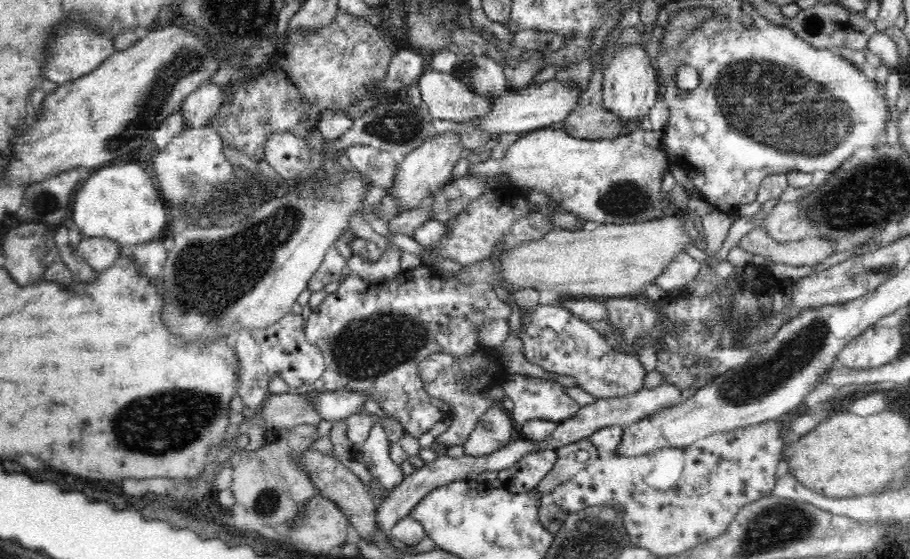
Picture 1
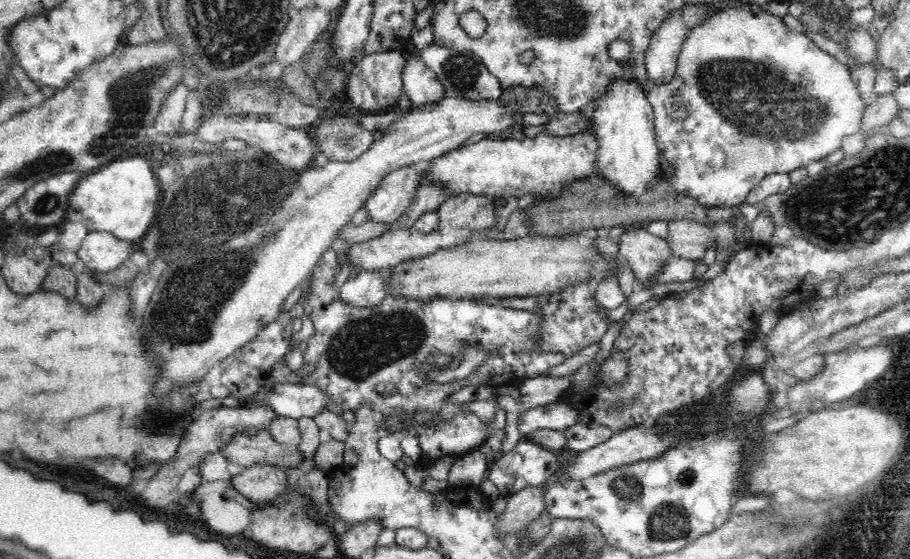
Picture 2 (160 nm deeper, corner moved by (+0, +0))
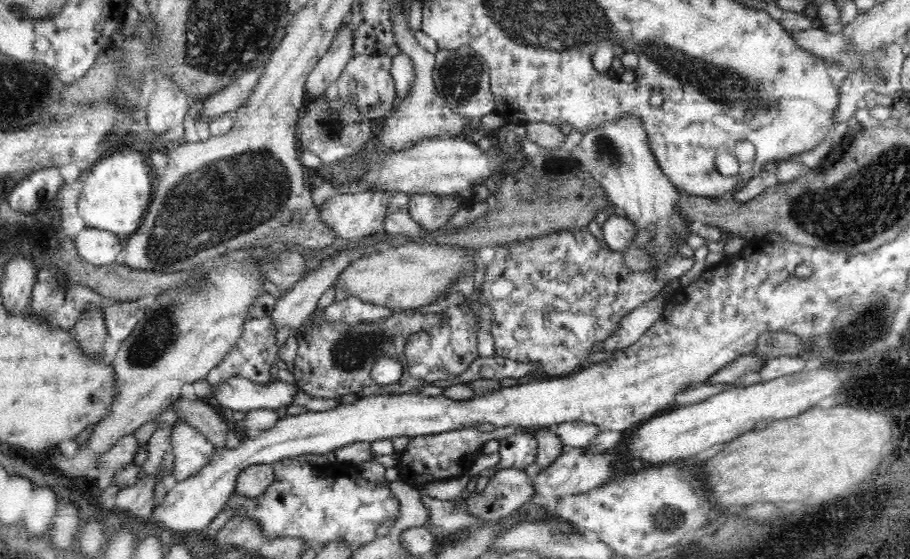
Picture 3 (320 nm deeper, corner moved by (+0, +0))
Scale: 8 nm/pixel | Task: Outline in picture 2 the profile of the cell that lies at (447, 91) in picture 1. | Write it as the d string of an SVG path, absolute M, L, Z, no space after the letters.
M414 53L406 54L402 70L402 90L413 105L436 102L447 96L444 85L436 79L434 72Z

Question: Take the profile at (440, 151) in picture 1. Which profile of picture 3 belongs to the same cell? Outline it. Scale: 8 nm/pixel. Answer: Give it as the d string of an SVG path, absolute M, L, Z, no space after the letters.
M356 190L354 192L341 192L335 196L328 197L318 206L314 206L318 211L315 219L327 225L335 232L336 238L349 241L383 232L382 222L386 217L387 201L383 197L390 197L390 192L370 190Z

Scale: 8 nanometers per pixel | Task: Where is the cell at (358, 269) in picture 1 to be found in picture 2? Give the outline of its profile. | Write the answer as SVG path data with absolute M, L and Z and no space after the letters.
M380 271L361 272L339 288L342 303L360 309L378 306L386 298L385 276Z

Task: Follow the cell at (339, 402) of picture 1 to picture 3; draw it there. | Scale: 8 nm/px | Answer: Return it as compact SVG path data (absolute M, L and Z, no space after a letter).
M230 376L220 384L209 384L210 396L225 410L254 410L272 408L282 412L284 406L294 405L296 387L275 377L266 385L252 382L241 376Z

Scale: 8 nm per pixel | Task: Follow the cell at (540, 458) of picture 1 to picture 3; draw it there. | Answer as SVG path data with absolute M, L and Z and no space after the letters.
M520 427L514 434L498 440L500 456L499 468L516 466L518 469L531 464L536 457L537 440L529 427Z

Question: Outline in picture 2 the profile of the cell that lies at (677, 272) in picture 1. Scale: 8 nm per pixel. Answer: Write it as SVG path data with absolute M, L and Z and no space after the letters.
M625 226L618 246L617 256L625 260L635 277L644 283L673 255L666 240L650 234L643 226Z

